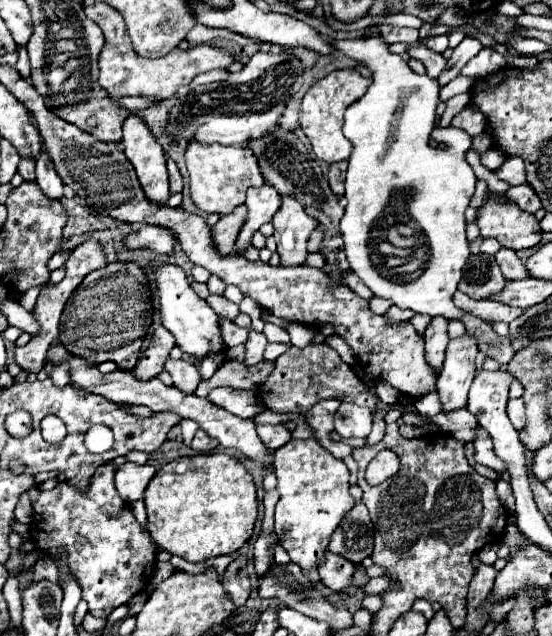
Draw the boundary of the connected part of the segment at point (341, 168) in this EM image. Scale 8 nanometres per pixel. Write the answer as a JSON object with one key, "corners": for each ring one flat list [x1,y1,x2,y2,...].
{"corners":[[341,160,339,164,331,164,331,166,329,166,329,174,327,174,327,178,329,178,331,190,333,190,337,196,341,196,341,194,343,194,345,170,347,170,347,162,345,162,345,160]]}

